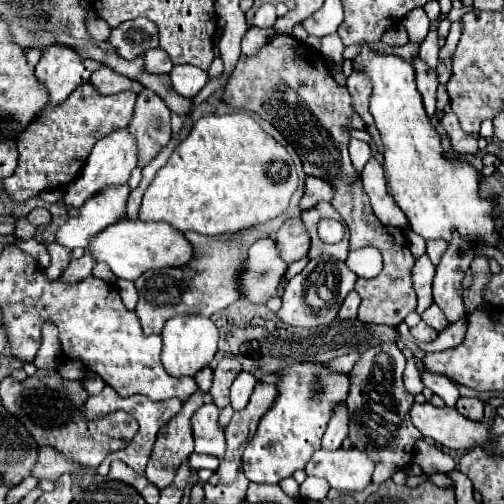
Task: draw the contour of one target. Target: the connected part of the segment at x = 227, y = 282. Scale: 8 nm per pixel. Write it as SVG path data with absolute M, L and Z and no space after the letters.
M245 229L241 235L221 235L221 237L203 237L199 233L183 233L183 237L193 245L193 257L187 265L181 267L163 267L151 269L139 279L135 287L139 291L139 303L135 313L141 321L145 335L161 333L167 319L177 315L199 313L211 317L217 311L223 311L237 299L241 299L239 277L247 267L247 251L259 239L273 239L269 233L259 229Z

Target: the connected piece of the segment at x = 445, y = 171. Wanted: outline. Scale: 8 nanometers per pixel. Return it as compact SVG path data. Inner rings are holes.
M359 43L359 47L361 51L353 57L353 69L365 75L373 85L369 111L375 117L375 125L385 147L387 189L401 211L407 215L411 229L425 239L445 241L449 241L451 231L457 229L461 235L467 235L467 239L495 245L499 235L495 233L495 225L491 219L493 207L489 201L483 201L477 195L477 171L467 163L447 161L443 157L439 133L433 129L429 117L425 115L421 95L415 87L415 69L411 67L411 61L397 55L379 53L371 49L371 43ZM485 213L489 213L489 219L485 217Z

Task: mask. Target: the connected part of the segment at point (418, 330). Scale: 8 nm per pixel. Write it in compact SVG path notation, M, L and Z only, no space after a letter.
M419 321L415 327L411 327L409 329L411 331L411 335L415 337L415 341L433 341L435 337L437 337L437 331L433 329L433 327L429 327L425 321Z

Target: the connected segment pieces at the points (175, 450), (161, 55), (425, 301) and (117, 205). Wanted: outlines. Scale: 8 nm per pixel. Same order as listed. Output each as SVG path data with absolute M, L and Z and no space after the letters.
M203 391L193 393L183 403L181 411L165 427L159 429L151 459L145 469L145 477L159 489L173 481L177 467L193 453L191 417L199 407L203 407Z
M149 49L145 53L145 67L149 73L169 73L173 69L173 63L167 59L167 53L163 49Z
M421 255L413 265L413 287L419 301L417 313L423 313L433 303L433 295L431 295L433 275L435 275L435 265L429 261L427 255Z
M109 185L105 191L95 193L89 197L77 217L67 219L55 233L55 243L75 249L87 247L87 239L93 233L103 231L105 227L119 223L127 213L127 199L129 199L129 185Z

